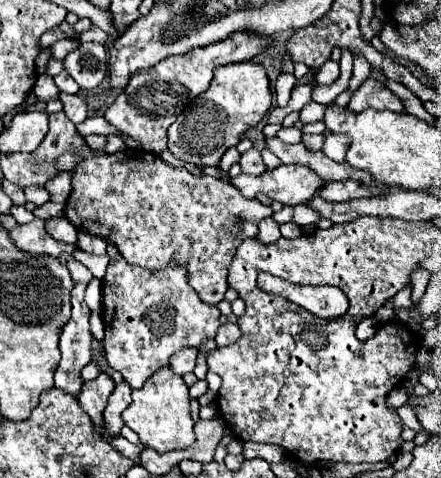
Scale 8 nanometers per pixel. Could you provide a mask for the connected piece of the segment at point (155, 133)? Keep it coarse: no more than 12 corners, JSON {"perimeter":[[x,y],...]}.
{"perimeter":[[267,37],[227,41],[137,71],[105,119],[145,151],[221,65],[255,57]]}

